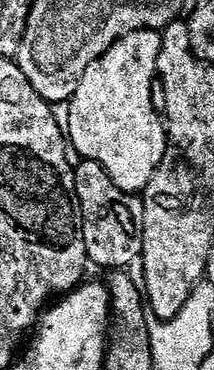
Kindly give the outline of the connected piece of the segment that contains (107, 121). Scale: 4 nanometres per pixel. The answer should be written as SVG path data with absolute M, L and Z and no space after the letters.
M155 29L134 31L118 39L112 44L110 51L106 51L101 57L94 59L90 67L86 67L86 75L82 75L68 107L66 137L71 148L75 152L77 149L83 160L101 165L110 179L114 179L114 183L127 193L139 194L148 188L169 148L168 130L158 112L157 98L156 101L152 98L152 88L155 90L158 85L156 68L161 51L162 36Z

